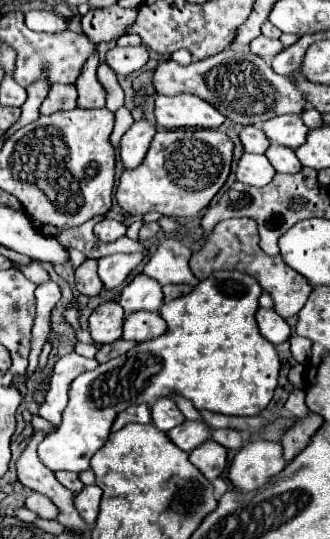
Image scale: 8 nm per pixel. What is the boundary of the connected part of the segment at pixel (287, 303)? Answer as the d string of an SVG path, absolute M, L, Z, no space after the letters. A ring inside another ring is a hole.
M231 218L215 224L211 234L207 234L205 244L191 256L189 266L193 274L203 280L209 278L209 274L217 270L245 270L249 276L253 276L263 290L267 290L273 298L273 308L281 318L293 318L299 314L299 310L305 306L309 294L313 292L313 286L307 286L307 278L295 274L283 258L269 256L259 248L259 234L257 234L257 222L251 218Z

